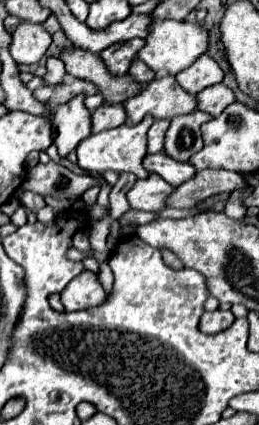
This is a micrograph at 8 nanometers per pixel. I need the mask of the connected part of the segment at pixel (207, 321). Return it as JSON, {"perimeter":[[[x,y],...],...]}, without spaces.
{"perimeter":[[[217,309],[217,311],[205,311],[199,325],[201,325],[201,329],[203,329],[205,333],[217,333],[217,331],[227,329],[233,321],[235,321],[235,317],[233,317],[231,311],[221,311],[221,309]]]}

